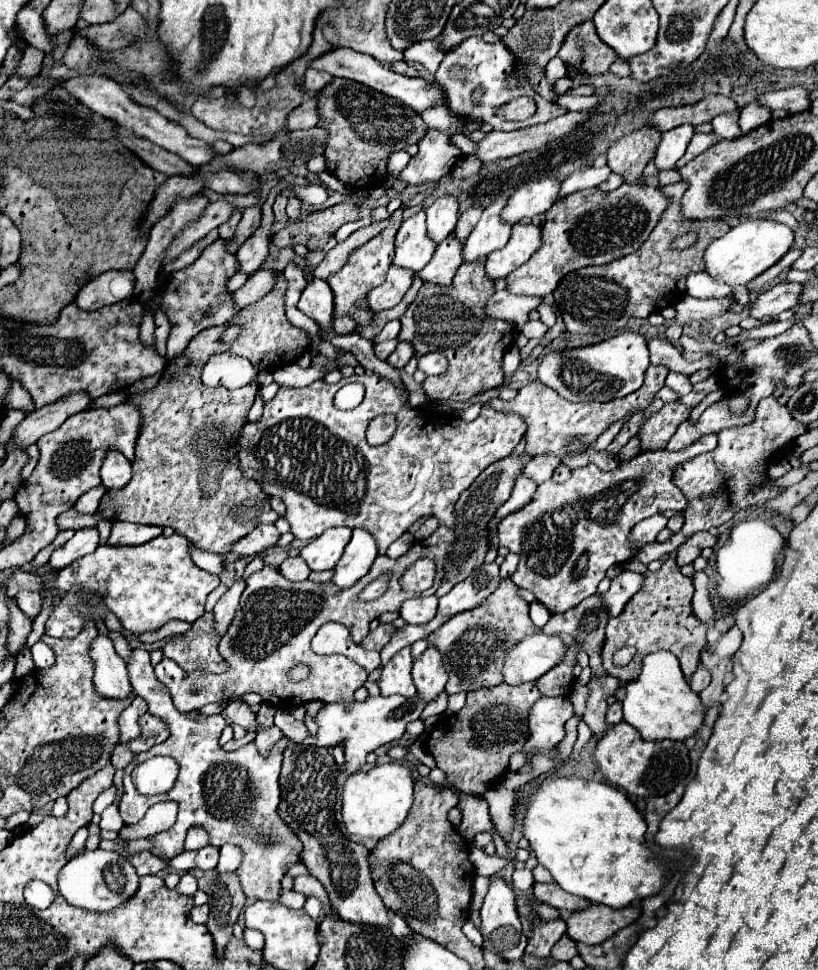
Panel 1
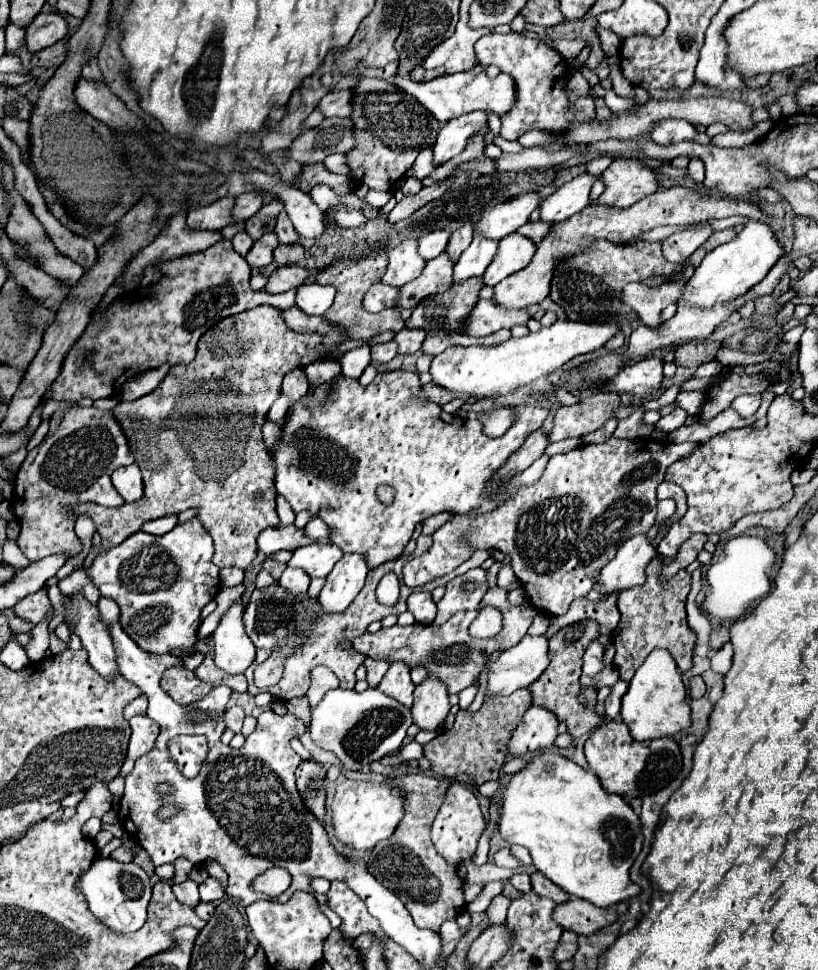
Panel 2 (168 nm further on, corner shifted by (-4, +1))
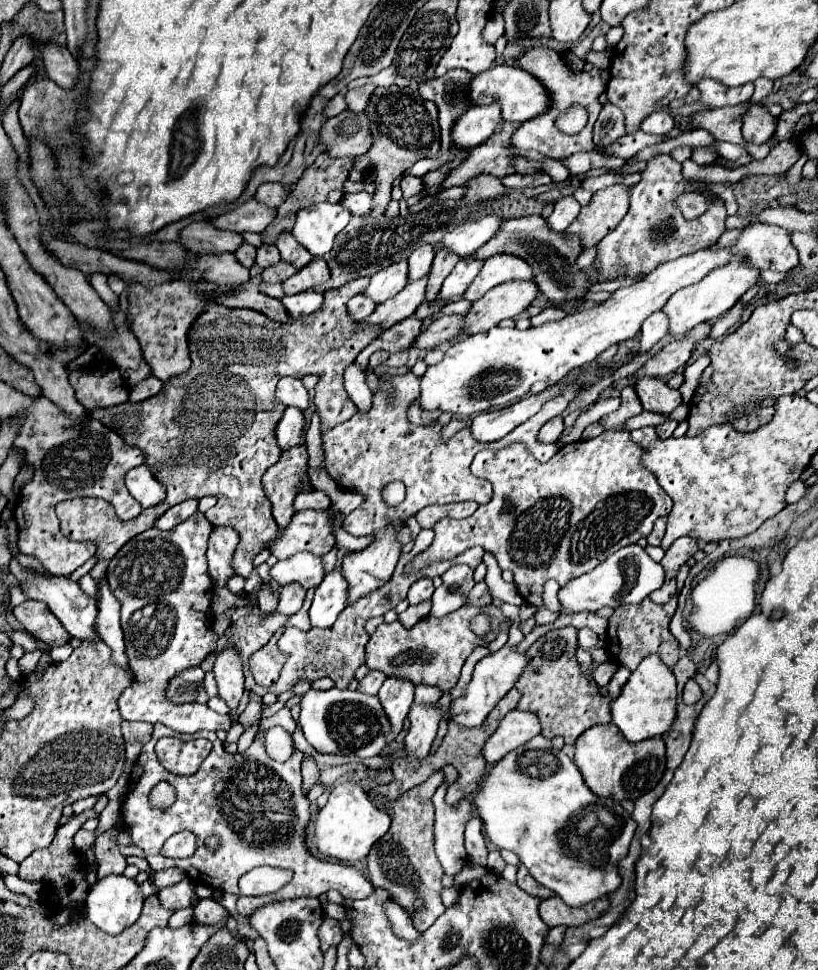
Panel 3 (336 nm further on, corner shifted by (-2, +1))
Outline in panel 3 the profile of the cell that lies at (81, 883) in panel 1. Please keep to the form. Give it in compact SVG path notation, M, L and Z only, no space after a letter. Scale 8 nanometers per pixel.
M106 875L90 887L88 899L84 905L84 915L104 933L120 935L124 929L128 929L140 919L142 903L144 903L144 893L136 883L136 879L128 879L124 875Z

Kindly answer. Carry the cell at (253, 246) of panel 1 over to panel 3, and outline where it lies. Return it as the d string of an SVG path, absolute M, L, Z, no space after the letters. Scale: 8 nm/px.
M262 245L258 247L258 253L256 253L256 265L260 267L270 267L274 265L276 261L280 259L280 253L274 245Z

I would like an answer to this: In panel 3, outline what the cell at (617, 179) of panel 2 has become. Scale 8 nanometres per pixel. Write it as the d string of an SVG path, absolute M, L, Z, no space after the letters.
M610 185L592 195L592 201L582 207L580 215L566 229L566 233L578 233L582 239L582 247L594 247L604 239L610 231L618 227L618 223L628 213L630 203L630 187L628 185Z

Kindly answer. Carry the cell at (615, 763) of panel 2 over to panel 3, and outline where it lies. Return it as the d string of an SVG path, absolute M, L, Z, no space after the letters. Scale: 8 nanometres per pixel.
M614 723L594 725L592 729L584 731L578 737L574 749L576 749L574 763L578 765L592 793L600 797L634 801L640 795L646 795L648 791L652 791L666 771L666 747L662 737L652 737L640 743L628 743Z

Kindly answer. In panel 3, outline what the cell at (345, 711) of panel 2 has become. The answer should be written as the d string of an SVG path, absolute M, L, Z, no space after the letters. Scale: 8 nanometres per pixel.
M336 687L330 691L310 689L302 695L300 707L298 723L302 725L304 737L320 753L340 753L368 759L382 755L388 747L386 735L390 733L390 723L376 695L364 695L357 690L340 690Z

